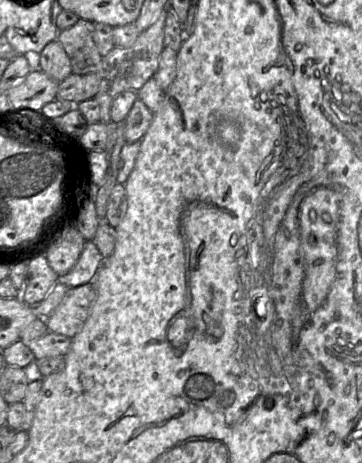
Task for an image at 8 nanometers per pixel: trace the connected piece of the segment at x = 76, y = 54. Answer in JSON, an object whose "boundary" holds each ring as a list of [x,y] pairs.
{"boundary":[[[79,18],[73,26],[58,32],[57,40],[64,48],[72,74],[84,75],[99,70],[102,60],[94,42],[94,23]]]}

